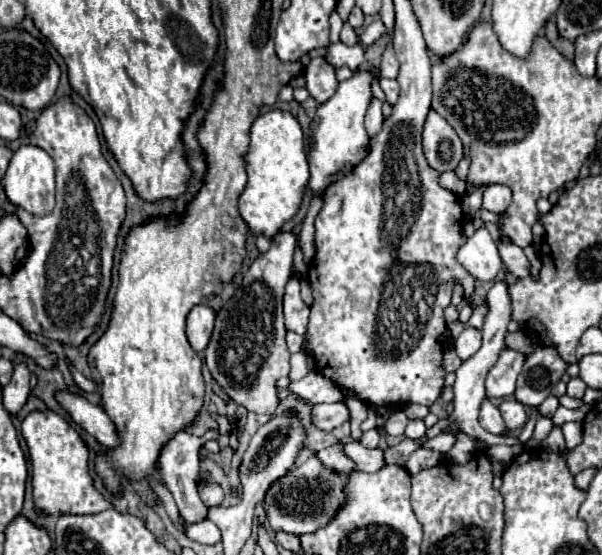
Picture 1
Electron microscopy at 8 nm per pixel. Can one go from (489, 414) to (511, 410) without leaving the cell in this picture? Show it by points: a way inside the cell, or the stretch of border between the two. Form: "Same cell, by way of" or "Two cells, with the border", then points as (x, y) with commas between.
Two cells, with the border (499, 407), (502, 418), (504, 419), (504, 424), (506, 425), (506, 428), (509, 431)

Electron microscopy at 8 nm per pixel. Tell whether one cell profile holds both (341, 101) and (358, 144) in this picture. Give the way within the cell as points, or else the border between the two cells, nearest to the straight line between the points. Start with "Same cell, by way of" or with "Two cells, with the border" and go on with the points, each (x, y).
Same cell, by way of (343, 115), (346, 135)

